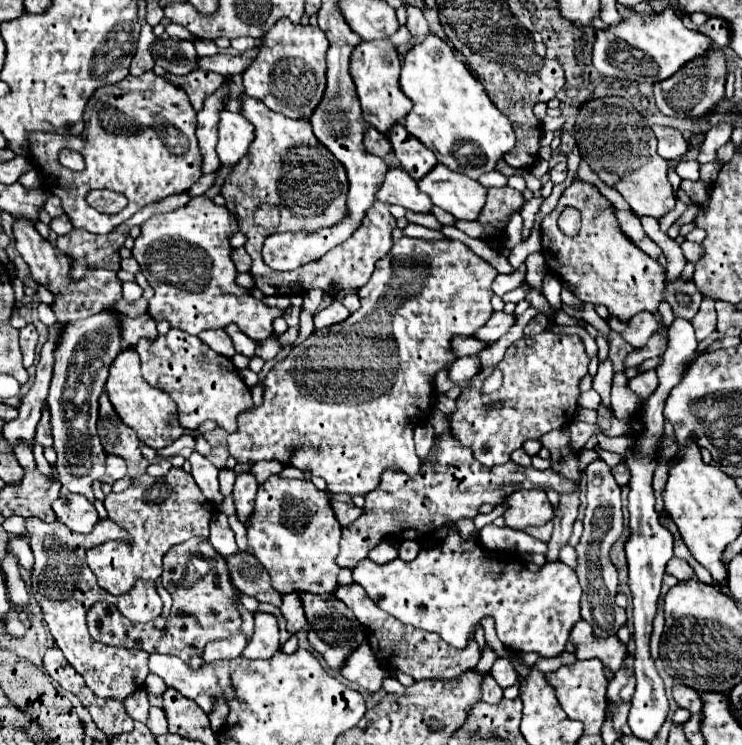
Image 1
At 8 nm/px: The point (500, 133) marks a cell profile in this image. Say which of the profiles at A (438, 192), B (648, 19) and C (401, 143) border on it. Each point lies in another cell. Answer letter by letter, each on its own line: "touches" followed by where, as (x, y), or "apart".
A: touches (458, 171)
B: apart
C: touches (420, 141)

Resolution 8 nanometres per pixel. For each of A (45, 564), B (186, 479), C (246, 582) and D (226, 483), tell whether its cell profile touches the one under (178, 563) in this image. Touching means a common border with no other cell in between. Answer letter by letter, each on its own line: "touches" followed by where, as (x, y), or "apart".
A: touches (118, 610)
B: touches (177, 544)
C: touches (230, 576)
D: apart

